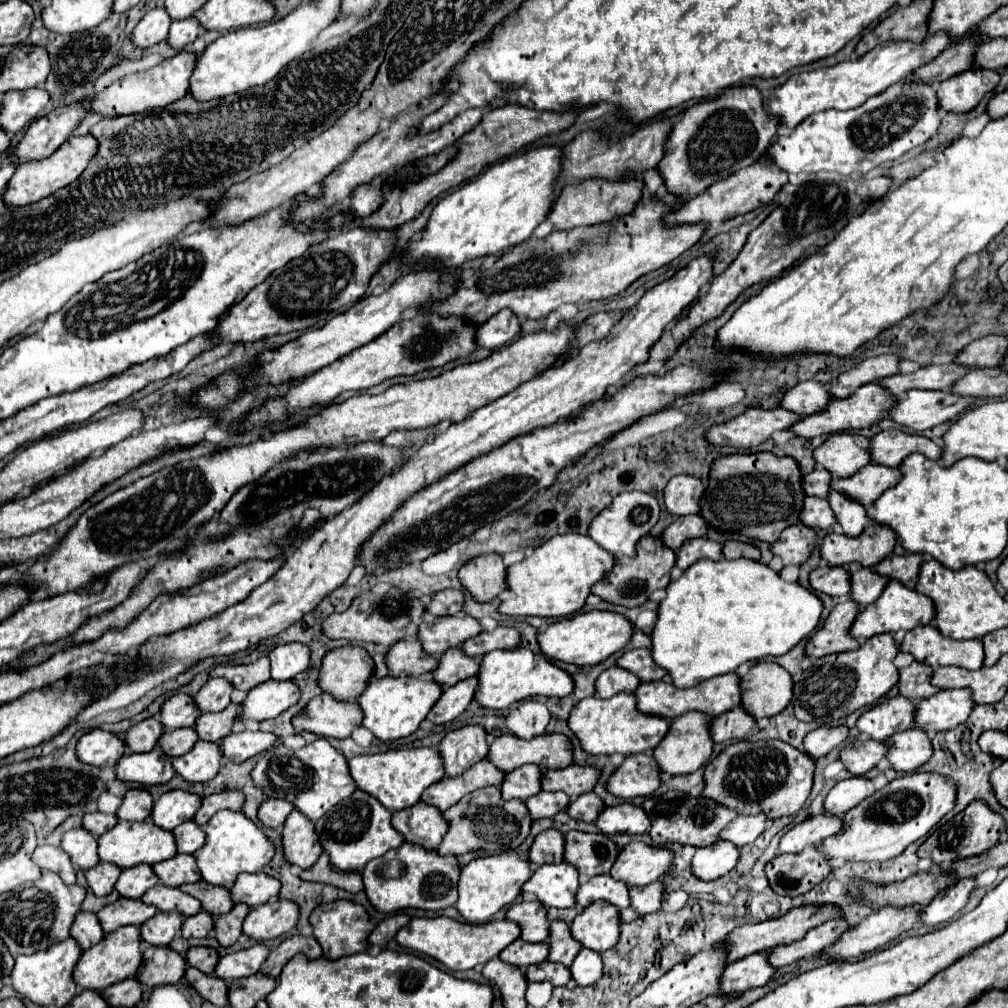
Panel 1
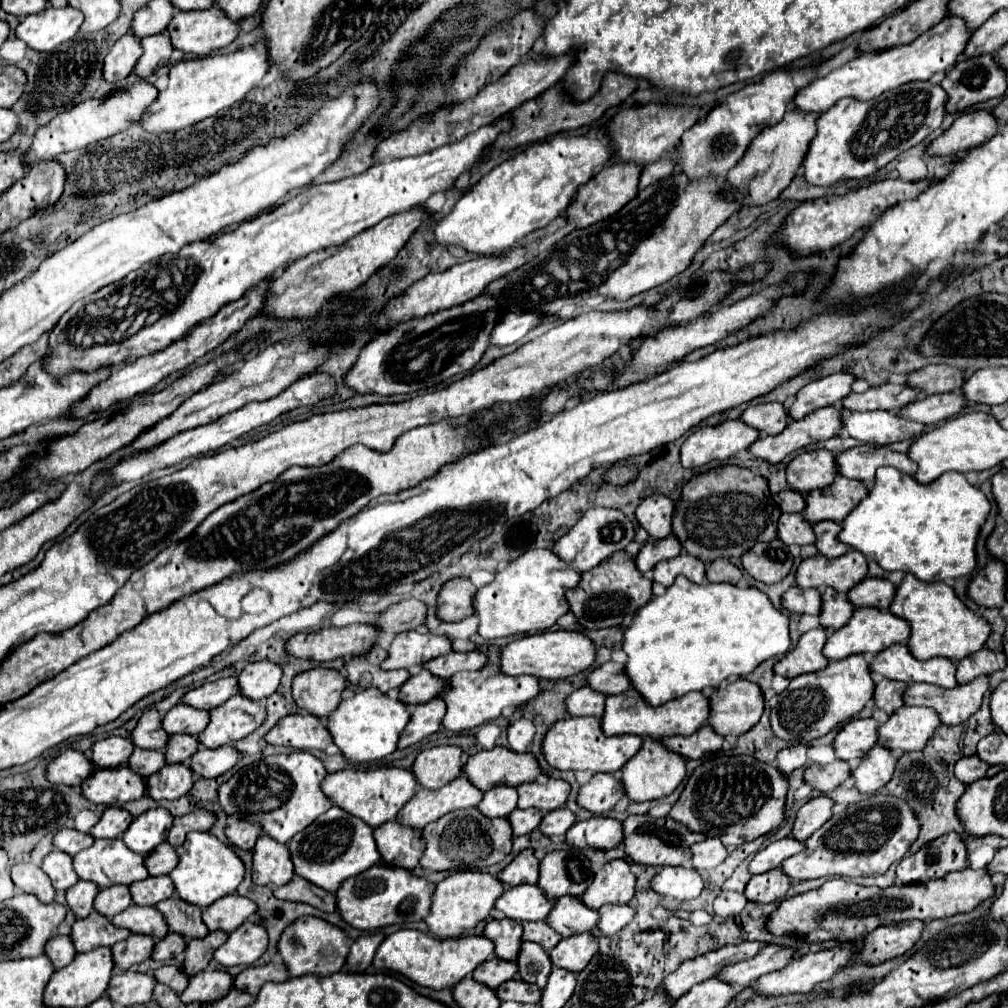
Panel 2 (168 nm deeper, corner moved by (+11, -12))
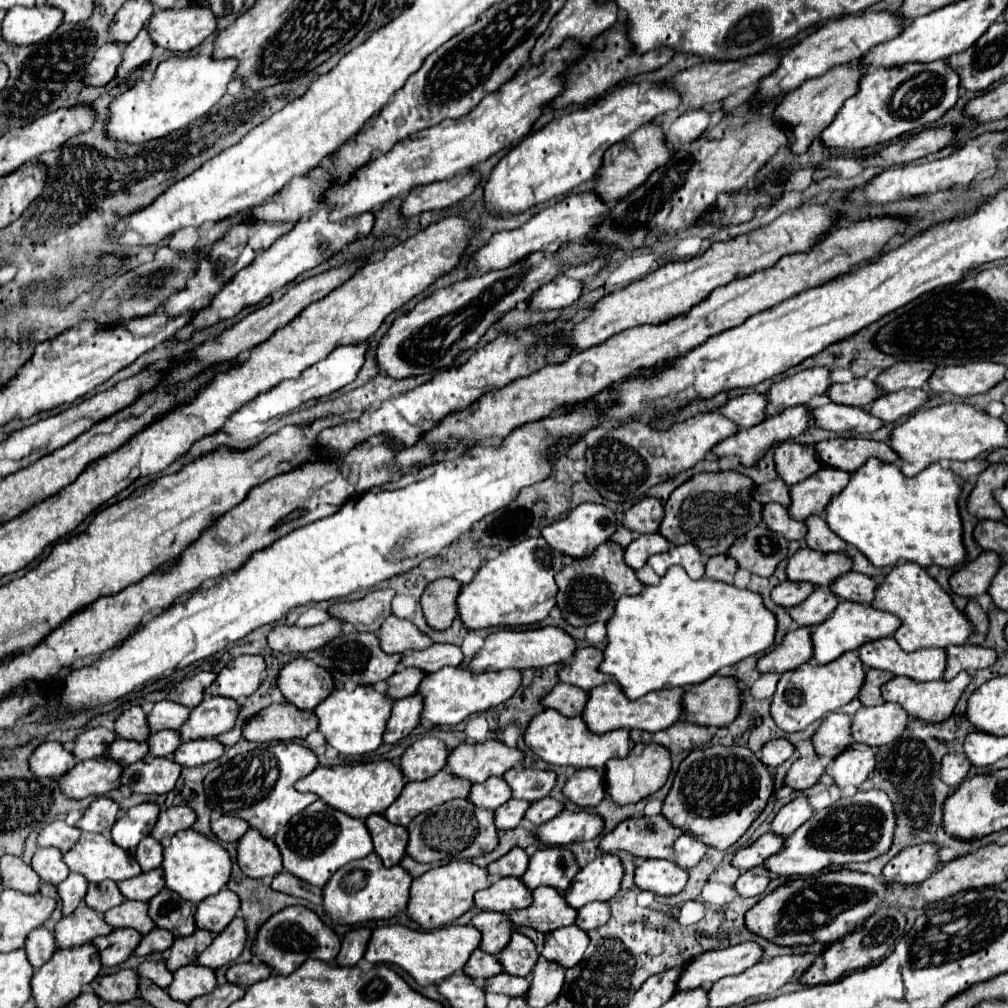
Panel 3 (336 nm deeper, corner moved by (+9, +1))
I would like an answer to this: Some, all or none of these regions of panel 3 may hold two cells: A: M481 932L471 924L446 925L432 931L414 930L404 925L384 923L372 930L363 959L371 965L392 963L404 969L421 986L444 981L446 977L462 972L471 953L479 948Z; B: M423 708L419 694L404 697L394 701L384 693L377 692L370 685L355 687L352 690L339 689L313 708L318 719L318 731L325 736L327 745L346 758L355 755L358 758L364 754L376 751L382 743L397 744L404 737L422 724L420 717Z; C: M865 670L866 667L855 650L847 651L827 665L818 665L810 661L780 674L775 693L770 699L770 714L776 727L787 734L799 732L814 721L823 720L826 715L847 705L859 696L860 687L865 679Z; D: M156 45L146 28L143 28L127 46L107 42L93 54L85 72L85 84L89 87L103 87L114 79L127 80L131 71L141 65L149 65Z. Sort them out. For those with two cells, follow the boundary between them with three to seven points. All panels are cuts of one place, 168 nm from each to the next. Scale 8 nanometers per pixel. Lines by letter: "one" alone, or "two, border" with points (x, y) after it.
A: one
B: two, border (394, 702), (390, 708), (385, 729), (382, 732), (383, 742)
C: one
D: two, border (124, 46), (115, 72), (116, 78)

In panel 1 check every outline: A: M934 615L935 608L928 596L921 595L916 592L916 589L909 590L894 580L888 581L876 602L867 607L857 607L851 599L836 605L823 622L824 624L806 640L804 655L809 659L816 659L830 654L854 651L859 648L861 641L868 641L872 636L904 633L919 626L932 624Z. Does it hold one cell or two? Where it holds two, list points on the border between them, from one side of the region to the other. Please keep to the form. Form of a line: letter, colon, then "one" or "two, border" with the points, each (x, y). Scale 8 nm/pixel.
A: two, border (862, 608), (848, 629), (848, 633), (860, 641)

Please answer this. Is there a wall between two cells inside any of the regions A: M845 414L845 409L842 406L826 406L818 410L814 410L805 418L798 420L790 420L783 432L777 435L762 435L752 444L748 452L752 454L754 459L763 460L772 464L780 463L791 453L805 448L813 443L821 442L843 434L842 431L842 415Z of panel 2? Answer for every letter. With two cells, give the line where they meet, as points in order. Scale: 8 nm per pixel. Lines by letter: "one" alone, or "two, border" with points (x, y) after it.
A: one

